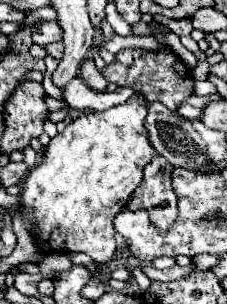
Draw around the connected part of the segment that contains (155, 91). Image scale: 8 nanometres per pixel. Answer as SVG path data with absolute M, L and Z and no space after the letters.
M139 21L139 23L131 25L131 31L133 31L133 35L155 35L161 47L155 51L149 51L149 49L123 49L123 51L119 51L115 55L115 61L105 65L105 69L101 71L103 77L109 83L115 83L119 87L133 87L137 93L145 95L149 101L159 101L167 109L175 111L177 105L193 93L193 75L191 75L191 69L171 51L171 47L167 47L163 43L165 35L169 33L169 27L165 27L163 23L153 23L149 27L149 23Z

